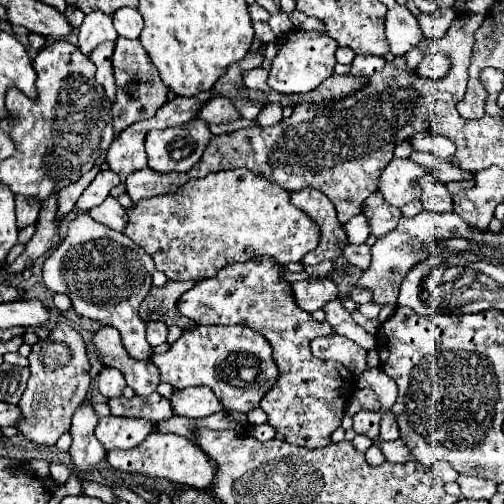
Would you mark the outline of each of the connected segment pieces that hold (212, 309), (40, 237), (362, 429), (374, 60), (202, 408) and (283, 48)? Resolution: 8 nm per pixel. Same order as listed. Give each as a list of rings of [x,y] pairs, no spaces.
[[[257,256],[257,260],[247,260],[245,264],[227,264],[221,268],[221,274],[201,280],[191,290],[181,294],[181,300],[177,300],[177,310],[195,324],[243,324],[265,336],[273,348],[273,360],[279,368],[279,376],[277,384],[273,384],[273,388],[263,396],[259,408],[267,414],[269,424],[283,434],[289,444],[317,450],[331,442],[331,434],[341,426],[347,396],[355,386],[355,380],[339,362],[321,360],[311,354],[311,340],[317,336],[329,336],[333,330],[327,322],[315,322],[309,312],[297,308],[291,284],[285,280],[285,268],[273,264],[269,256]]]
[[[53,194],[41,208],[39,212],[39,220],[37,220],[37,232],[31,238],[31,242],[27,242],[25,252],[11,264],[5,266],[7,272],[15,274],[15,272],[23,272],[25,268],[31,268],[31,264],[45,254],[47,250],[51,250],[57,242],[59,242],[59,228],[55,226],[55,214],[57,214],[57,194]]]
[[[361,410],[353,416],[353,430],[359,434],[365,434],[369,438],[377,438],[379,436],[379,420],[381,420],[379,412]]]
[[[357,54],[351,64],[351,74],[355,76],[373,76],[379,72],[387,60],[383,56],[371,56],[371,54]]]
[[[207,386],[177,390],[173,392],[171,404],[173,404],[175,414],[187,416],[187,418],[203,418],[203,416],[211,416],[223,410],[223,404],[217,400],[213,390]]]
[[[291,30],[285,36],[285,40],[281,40],[279,52],[273,60],[273,68],[269,70],[269,78],[267,78],[269,88],[281,94],[311,92],[313,88],[317,88],[317,84],[321,84],[321,80],[333,74],[333,68],[337,64],[335,50],[337,50],[337,42],[327,34],[321,34],[315,30],[313,32]]]

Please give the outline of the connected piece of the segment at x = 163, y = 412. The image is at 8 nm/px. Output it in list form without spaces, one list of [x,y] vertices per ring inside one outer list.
[[[157,392],[149,396],[133,396],[131,400],[119,396],[109,400],[109,408],[113,416],[127,416],[127,418],[145,418],[151,422],[167,420],[173,416],[169,400],[159,396]]]

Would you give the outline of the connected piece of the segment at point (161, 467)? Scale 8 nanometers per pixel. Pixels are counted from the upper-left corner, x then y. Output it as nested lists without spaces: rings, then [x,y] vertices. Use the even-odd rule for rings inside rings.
[[[151,432],[137,448],[113,450],[107,454],[107,460],[113,468],[123,470],[123,472],[141,472],[145,476],[165,478],[169,482],[199,488],[199,490],[211,488],[213,478],[215,478],[215,464],[209,460],[209,456],[205,452],[201,452],[201,448],[197,448],[197,444],[193,444],[191,440],[177,436],[177,434]]]

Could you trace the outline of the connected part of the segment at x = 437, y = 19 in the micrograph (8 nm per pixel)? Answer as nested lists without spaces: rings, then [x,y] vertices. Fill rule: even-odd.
[[[445,8],[445,10],[435,10],[431,14],[421,14],[419,16],[419,24],[425,32],[425,38],[429,40],[441,40],[445,36],[445,32],[449,30],[451,22],[455,20],[457,12],[453,8]]]

